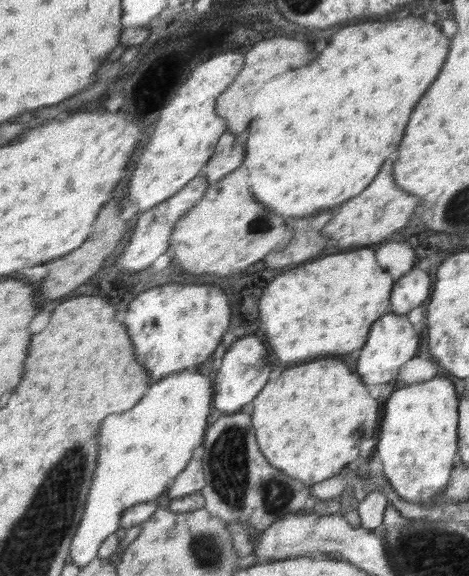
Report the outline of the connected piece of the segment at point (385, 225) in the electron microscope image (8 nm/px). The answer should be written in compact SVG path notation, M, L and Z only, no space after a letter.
M384 162L384 170L380 170L380 178L376 178L376 182L372 182L372 186L368 186L368 190L360 194L360 198L352 198L352 202L344 202L344 206L340 206L340 212L332 218L332 222L328 222L322 234L333 238L340 248L352 248L352 246L368 246L382 242L394 232L398 232L402 226L406 226L416 206L422 204L422 198L410 196L408 192L400 190L394 184L392 166L394 162Z

